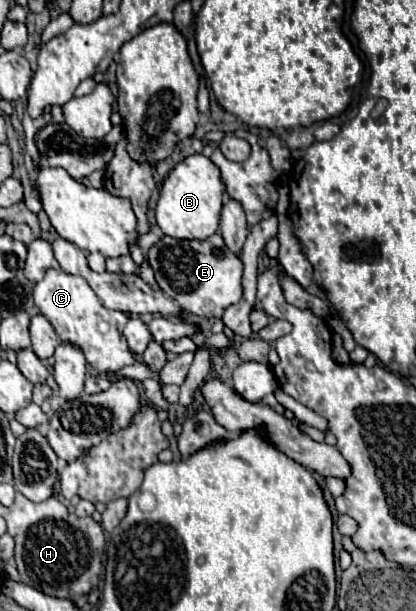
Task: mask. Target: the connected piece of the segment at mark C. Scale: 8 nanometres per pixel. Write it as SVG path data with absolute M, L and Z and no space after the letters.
M48 269L44 279L34 285L34 303L40 313L52 323L58 339L62 343L78 347L84 353L86 361L92 365L92 369L108 373L136 363L122 335L128 317L122 311L106 309L84 277L68 275L60 269Z

